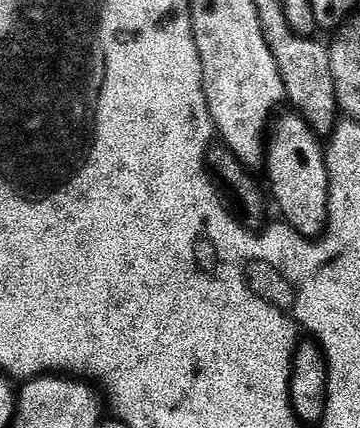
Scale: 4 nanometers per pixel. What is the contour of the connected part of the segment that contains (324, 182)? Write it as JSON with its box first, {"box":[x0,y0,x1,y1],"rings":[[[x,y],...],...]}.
{"box":[266,111,328,238],"rings":[[[295,111],[281,112],[271,126],[270,140],[266,145],[266,166],[268,165],[268,185],[271,200],[280,208],[283,220],[294,232],[304,237],[317,238],[328,227],[328,163],[326,149],[321,138],[312,132],[312,128]]]}

